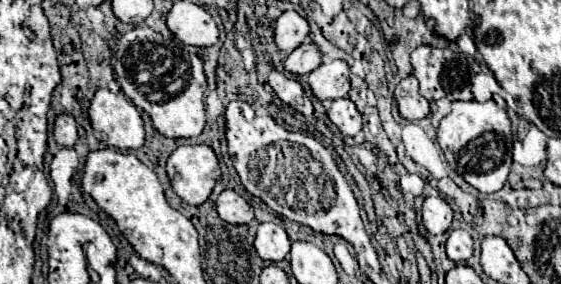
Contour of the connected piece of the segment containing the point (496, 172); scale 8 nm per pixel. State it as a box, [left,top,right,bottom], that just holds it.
[437,101,511,195]

